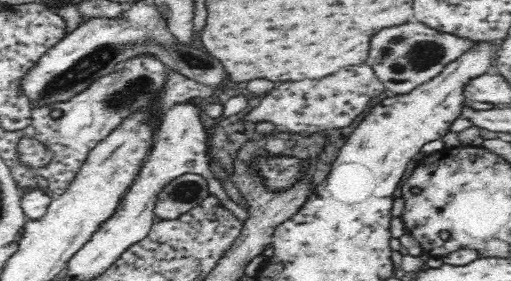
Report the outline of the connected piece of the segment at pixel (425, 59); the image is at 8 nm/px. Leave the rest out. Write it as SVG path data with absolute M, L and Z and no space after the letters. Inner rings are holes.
M412 21L400 27L386 27L378 31L372 37L366 65L370 65L386 90L396 95L406 95L442 73L442 68L447 63L454 61L474 43L452 35L440 34L439 31Z

